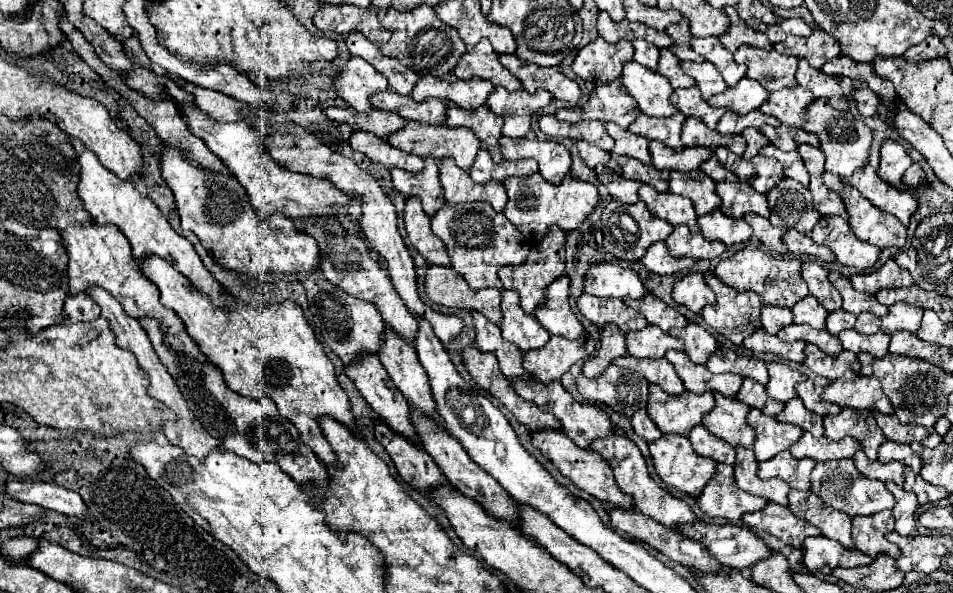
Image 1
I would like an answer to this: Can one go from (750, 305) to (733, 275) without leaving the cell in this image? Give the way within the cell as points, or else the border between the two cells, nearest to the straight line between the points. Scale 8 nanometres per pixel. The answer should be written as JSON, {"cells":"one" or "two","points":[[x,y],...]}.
{"cells":"two","points":[[713,273],[720,282],[726,284],[727,287],[733,288],[735,291],[755,292],[755,295],[762,299],[763,305]]}

